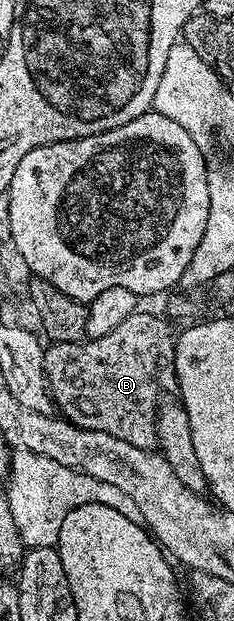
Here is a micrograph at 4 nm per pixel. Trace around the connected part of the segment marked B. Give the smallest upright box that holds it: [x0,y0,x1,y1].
[44,309,176,450]

